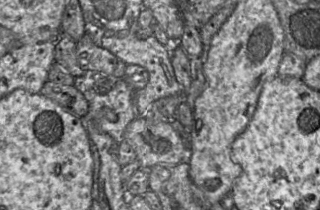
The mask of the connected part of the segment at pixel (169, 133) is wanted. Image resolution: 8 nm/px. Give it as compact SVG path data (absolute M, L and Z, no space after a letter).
M138 116L125 128L123 138L132 146L140 169L189 163L189 146L167 122L153 123Z

